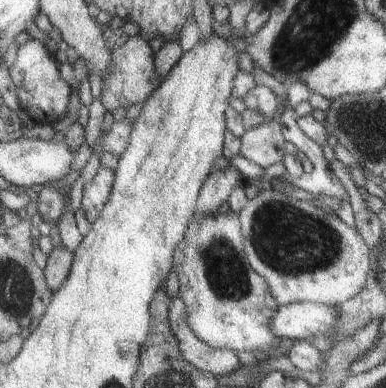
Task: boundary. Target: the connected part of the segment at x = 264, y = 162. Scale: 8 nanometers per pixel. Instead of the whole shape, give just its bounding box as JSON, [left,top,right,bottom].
[241,120,286,168]

